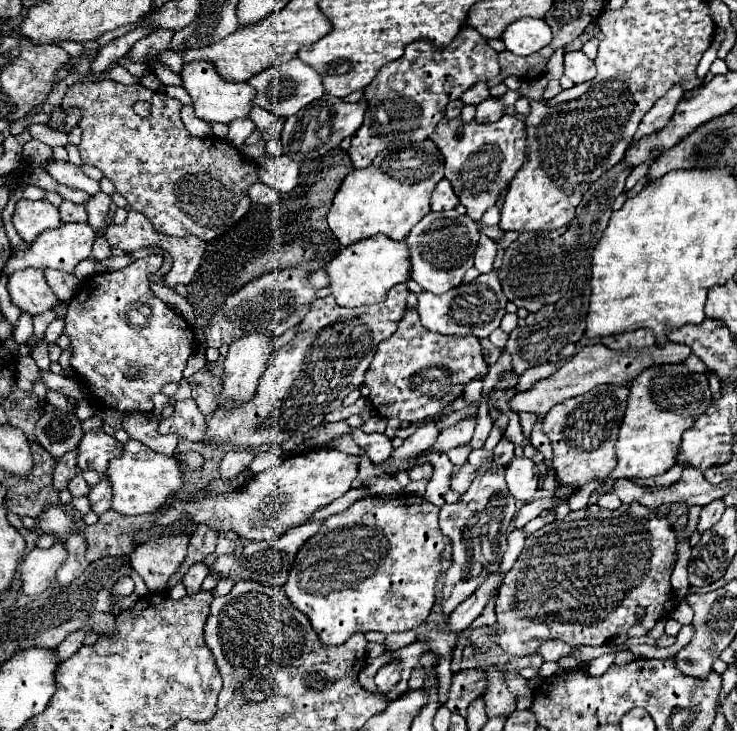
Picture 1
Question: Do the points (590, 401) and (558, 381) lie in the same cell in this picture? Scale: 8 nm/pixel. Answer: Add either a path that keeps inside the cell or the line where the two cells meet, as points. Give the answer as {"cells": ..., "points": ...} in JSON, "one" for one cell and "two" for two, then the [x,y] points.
{"cells":"two","points":[[543,418],[557,404],[563,403],[565,400],[575,396],[583,395],[585,392],[590,392],[601,384],[626,385]]}

